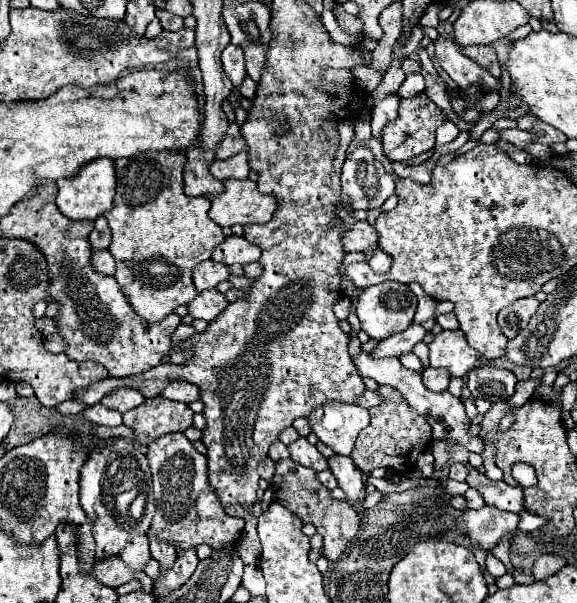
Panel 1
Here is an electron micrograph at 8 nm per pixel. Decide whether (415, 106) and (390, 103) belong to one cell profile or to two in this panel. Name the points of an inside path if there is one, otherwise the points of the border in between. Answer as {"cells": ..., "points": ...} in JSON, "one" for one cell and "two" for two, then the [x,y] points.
{"cells":"two","points":[[380,138],[382,129],[389,122],[392,122],[395,119],[395,116],[398,116],[398,109],[401,98]]}

